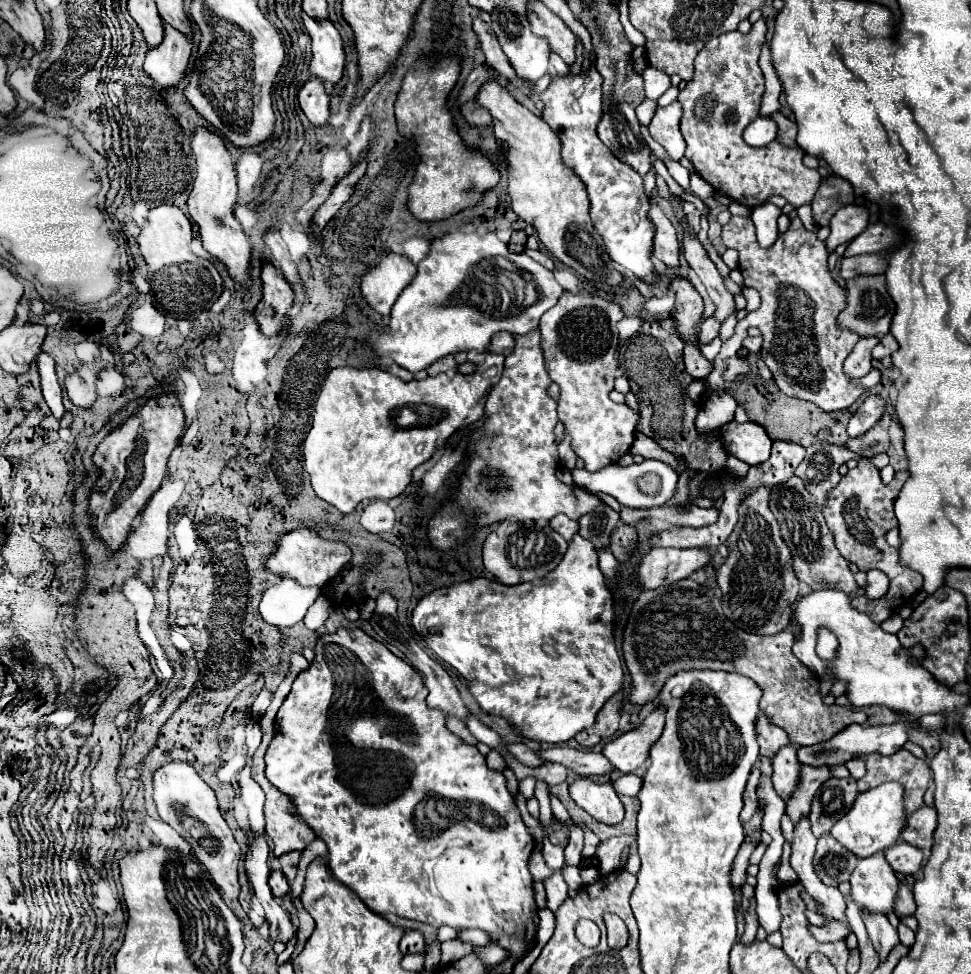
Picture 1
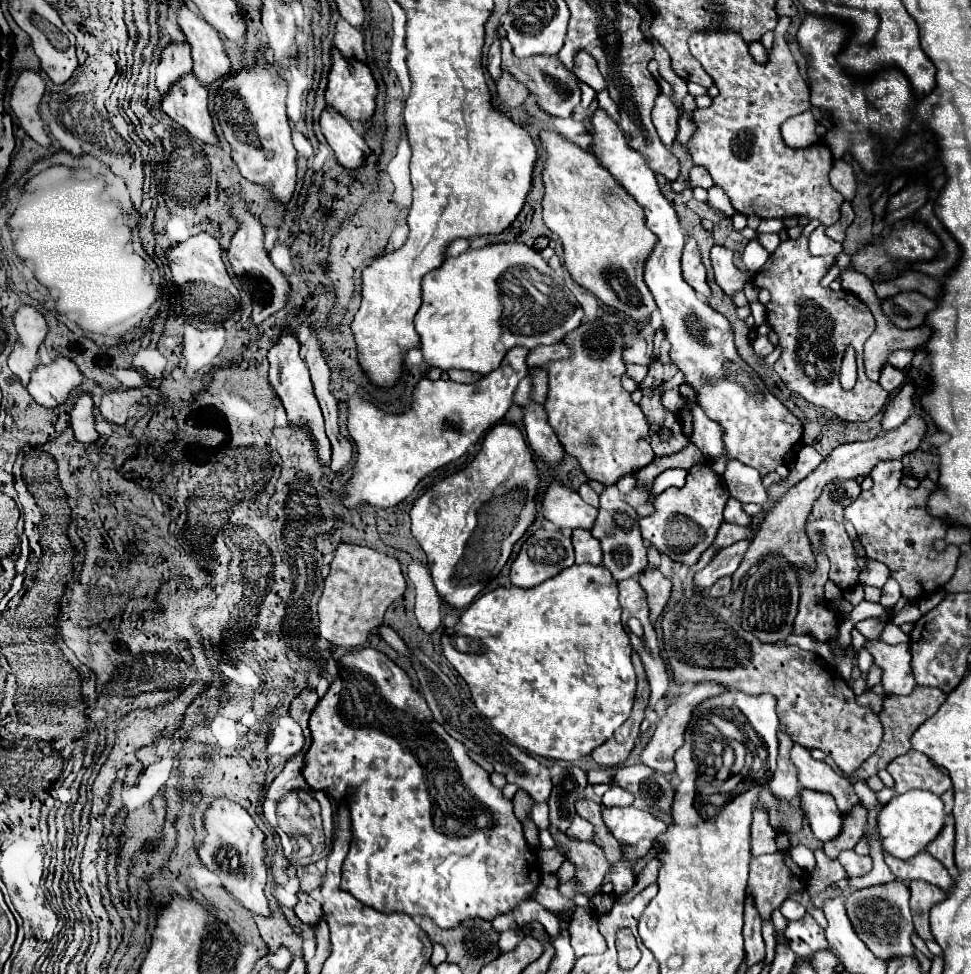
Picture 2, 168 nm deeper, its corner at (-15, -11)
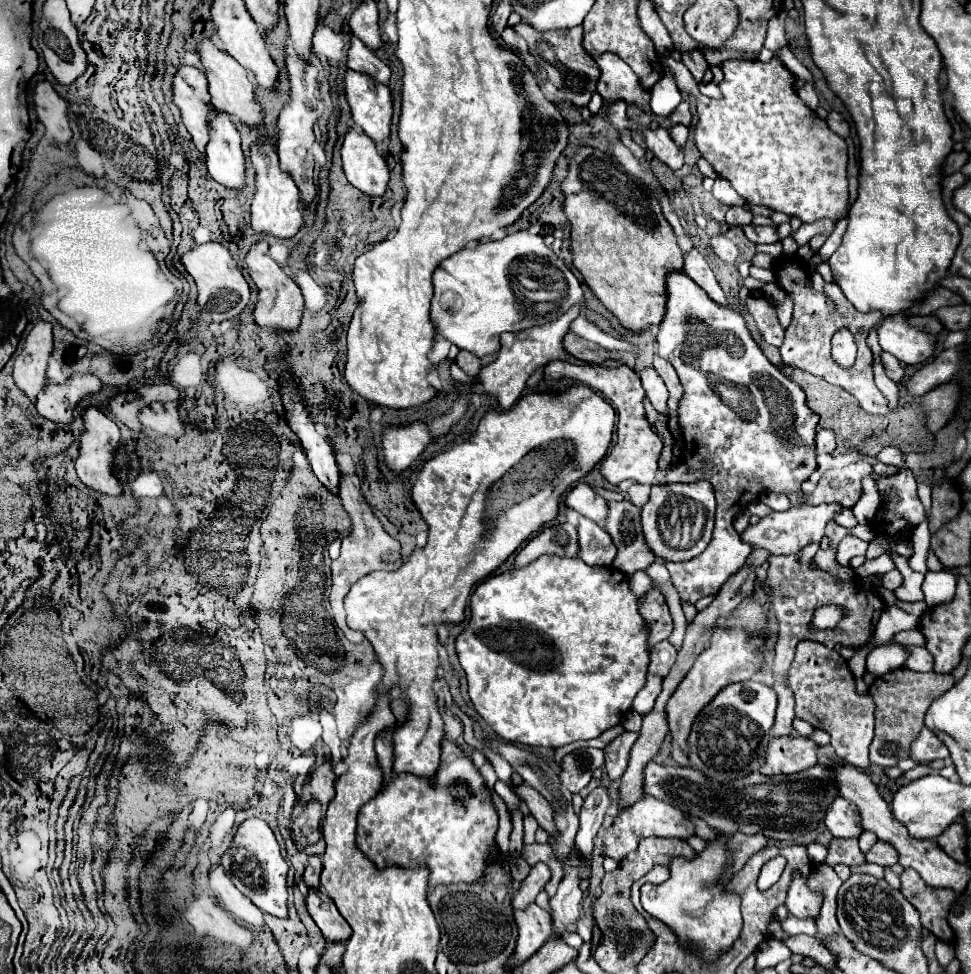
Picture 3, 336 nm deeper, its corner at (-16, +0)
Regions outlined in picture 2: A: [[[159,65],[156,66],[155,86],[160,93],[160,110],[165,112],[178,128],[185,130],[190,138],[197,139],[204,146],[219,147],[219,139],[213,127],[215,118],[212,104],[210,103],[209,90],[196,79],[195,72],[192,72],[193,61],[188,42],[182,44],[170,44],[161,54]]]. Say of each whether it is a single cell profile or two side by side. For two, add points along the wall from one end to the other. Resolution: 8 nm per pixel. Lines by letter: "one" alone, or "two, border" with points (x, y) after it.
A: two, border (191, 72), (174, 87), (161, 101)

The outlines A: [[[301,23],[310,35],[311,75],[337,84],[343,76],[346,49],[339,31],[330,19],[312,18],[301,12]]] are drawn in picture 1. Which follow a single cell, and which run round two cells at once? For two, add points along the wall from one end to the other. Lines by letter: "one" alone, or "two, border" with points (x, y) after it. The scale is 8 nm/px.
A: one

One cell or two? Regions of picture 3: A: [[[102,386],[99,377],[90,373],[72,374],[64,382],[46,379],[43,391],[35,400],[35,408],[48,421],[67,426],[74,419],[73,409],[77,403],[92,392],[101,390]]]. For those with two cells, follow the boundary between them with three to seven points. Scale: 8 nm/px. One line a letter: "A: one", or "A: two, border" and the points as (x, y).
A: one

